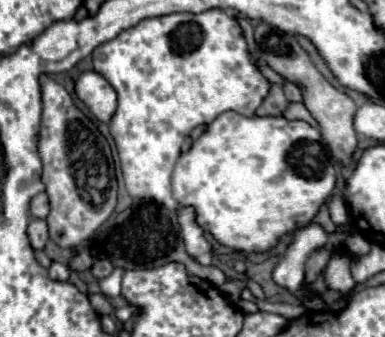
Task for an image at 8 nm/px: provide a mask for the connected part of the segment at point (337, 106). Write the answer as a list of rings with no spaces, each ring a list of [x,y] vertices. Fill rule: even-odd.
[[[260,22],[254,30],[254,38],[256,38],[256,44],[258,44],[258,52],[260,52],[260,58],[268,62],[268,66],[272,70],[276,70],[280,76],[284,76],[286,80],[294,82],[300,90],[302,90],[302,96],[304,96],[304,104],[306,108],[310,110],[310,114],[318,120],[320,124],[320,132],[322,132],[322,138],[328,142],[332,154],[342,162],[342,164],[348,164],[354,150],[356,150],[356,144],[358,144],[358,138],[356,138],[356,130],[354,130],[354,114],[356,114],[356,104],[352,102],[352,98],[340,90],[336,90],[318,70],[316,66],[312,64],[310,56],[306,54],[306,50],[298,44],[298,40],[294,36],[288,36],[284,32],[276,32],[270,24],[266,22]]]

